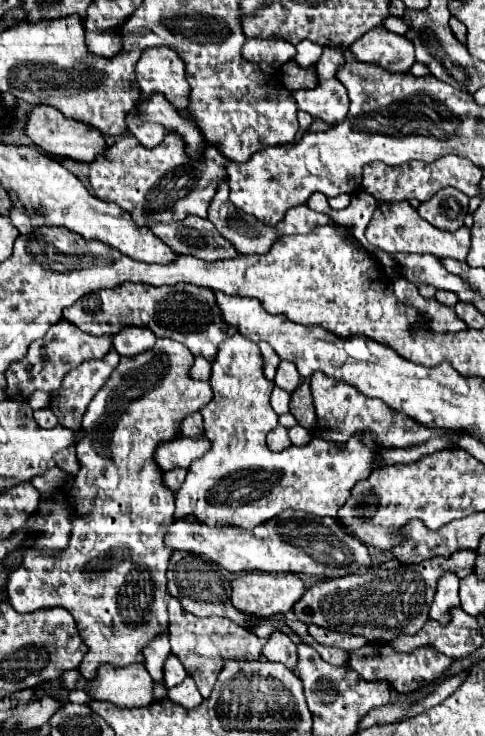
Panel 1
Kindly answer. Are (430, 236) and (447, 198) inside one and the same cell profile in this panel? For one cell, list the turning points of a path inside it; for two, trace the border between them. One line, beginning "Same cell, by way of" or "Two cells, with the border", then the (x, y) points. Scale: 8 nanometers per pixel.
Two cells, with the border (417, 209), (422, 219), (425, 219), (430, 225), (438, 229), (455, 232), (455, 230), (463, 226)

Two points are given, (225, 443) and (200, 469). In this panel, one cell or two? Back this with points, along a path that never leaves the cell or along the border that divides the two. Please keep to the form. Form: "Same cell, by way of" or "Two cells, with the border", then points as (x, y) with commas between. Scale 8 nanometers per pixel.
Same cell, by way of (216, 457)

